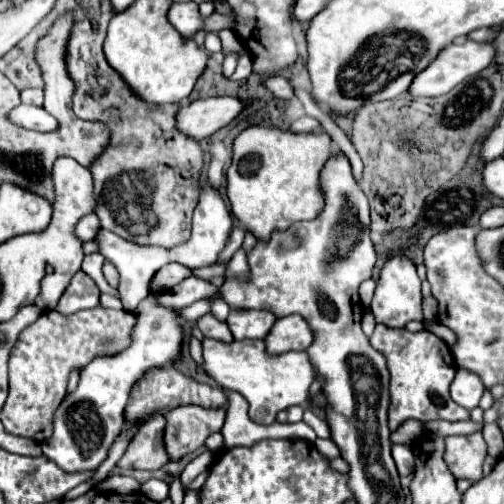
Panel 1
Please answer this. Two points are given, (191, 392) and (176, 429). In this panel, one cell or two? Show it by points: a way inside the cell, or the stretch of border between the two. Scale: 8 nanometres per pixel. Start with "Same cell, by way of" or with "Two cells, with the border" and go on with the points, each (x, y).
Two cells, with the border (164, 413), (166, 413), (167, 410), (176, 408), (177, 406), (187, 404), (196, 404), (199, 406), (204, 406), (205, 408), (226, 407)

